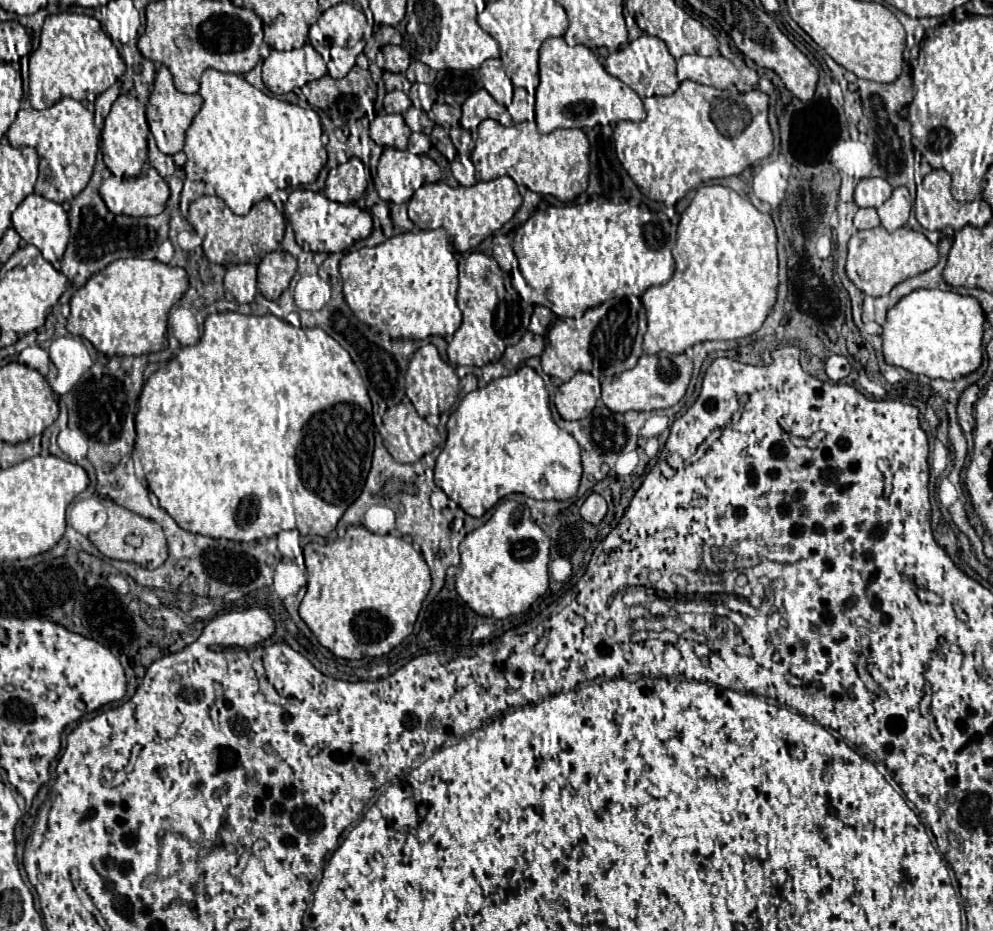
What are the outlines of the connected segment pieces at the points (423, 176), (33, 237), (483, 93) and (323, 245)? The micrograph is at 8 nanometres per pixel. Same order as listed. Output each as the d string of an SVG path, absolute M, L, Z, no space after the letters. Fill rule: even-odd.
M384 149L380 163L378 163L378 185L376 191L380 199L388 203L408 203L414 191L424 185L424 183L436 183L440 181L442 171L440 167L428 157L428 155L412 155L410 151L400 151L400 149Z
M28 195L20 205L18 209L12 213L12 225L16 229L16 233L28 243L28 245L36 245L40 249L40 253L44 255L46 261L54 263L54 261L60 261L64 251L66 251L66 245L68 245L68 239L70 239L70 227L68 227L68 215L66 211L62 209L62 205L54 203L54 201L48 201L40 195Z
M480 89L474 95L470 95L462 105L462 127L472 131L484 119L494 119L494 121L502 123L504 127L512 125L512 117L510 117L508 109L504 105L496 103L486 89Z
M296 189L290 193L284 205L284 215L296 233L296 243L304 251L308 249L312 253L346 251L356 241L362 241L372 233L372 217L368 211L356 205L342 205L342 203L330 201L326 195L306 191L306 189Z

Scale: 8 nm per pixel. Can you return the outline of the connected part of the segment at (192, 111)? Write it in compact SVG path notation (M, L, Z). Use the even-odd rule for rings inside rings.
M162 65L156 73L154 91L150 95L150 103L148 103L148 109L146 109L146 119L148 119L150 131L156 139L156 145L164 155L176 155L176 153L182 151L184 141L186 141L186 131L188 131L192 119L196 117L196 113L200 111L200 107L202 107L202 97L198 93L196 95L180 93L172 83L170 71Z

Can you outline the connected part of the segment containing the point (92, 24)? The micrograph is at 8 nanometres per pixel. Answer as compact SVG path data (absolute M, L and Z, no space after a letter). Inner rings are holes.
M78 13L48 15L40 47L29 56L28 101L34 109L48 109L62 97L92 103L126 71L124 59L94 17Z

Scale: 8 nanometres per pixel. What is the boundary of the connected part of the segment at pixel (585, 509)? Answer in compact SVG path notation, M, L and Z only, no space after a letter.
M590 493L590 495L586 497L582 509L580 509L584 521L588 521L588 523L592 523L592 525L598 525L598 523L606 517L606 511L608 511L608 505L606 505L604 497L598 495L598 493Z

